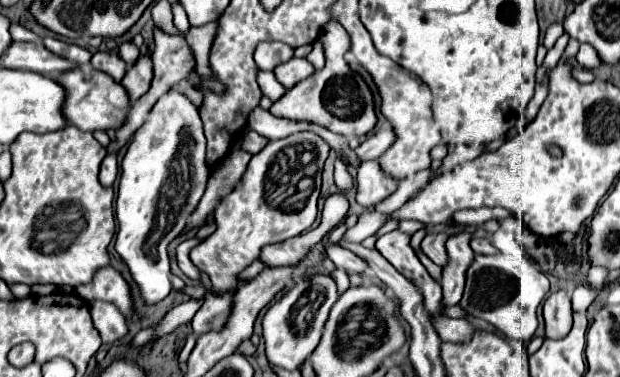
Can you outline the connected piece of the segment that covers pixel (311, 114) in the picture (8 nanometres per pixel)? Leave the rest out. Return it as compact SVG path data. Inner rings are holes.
M331 19L321 31L319 41L313 43L313 51L307 55L307 59L313 61L317 73L297 83L293 89L289 89L279 101L271 105L269 111L275 117L283 117L289 121L309 121L339 135L365 135L375 127L377 117L373 109L373 95L367 83L361 79L361 75L353 73L345 61L345 53L349 51L349 35L339 21ZM319 41L323 41L325 53ZM325 57L327 57L327 63L325 63Z

